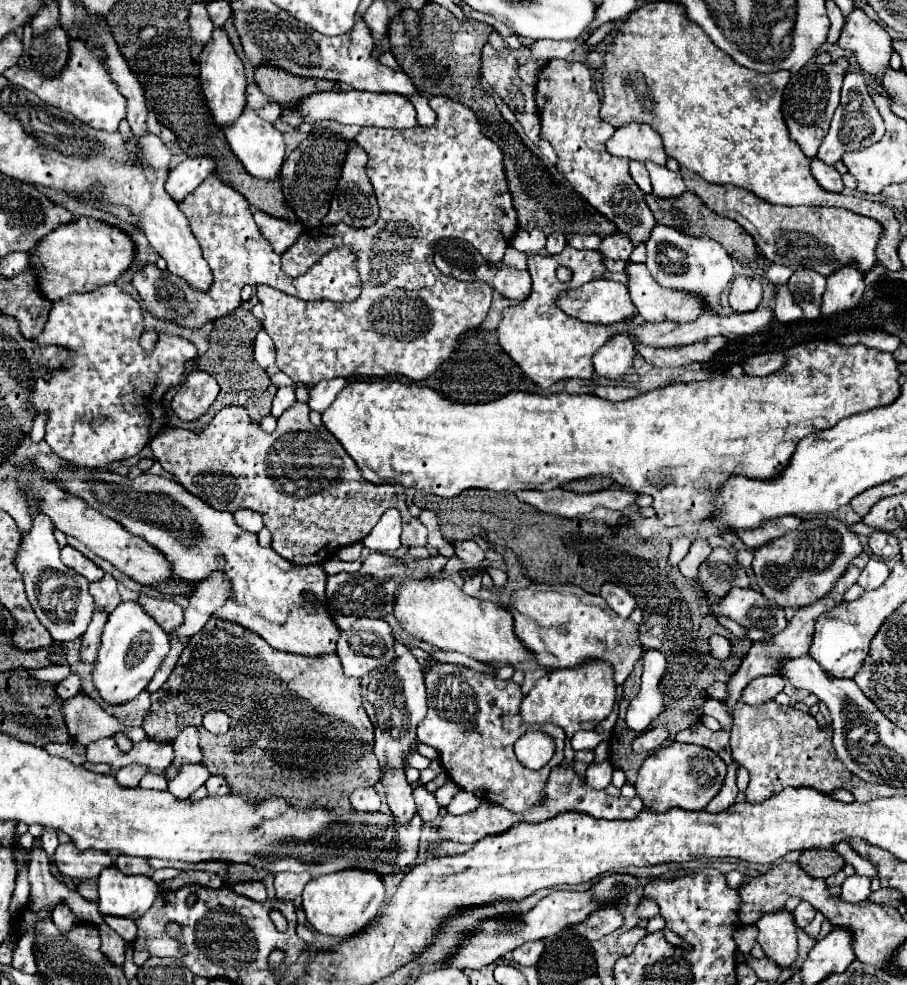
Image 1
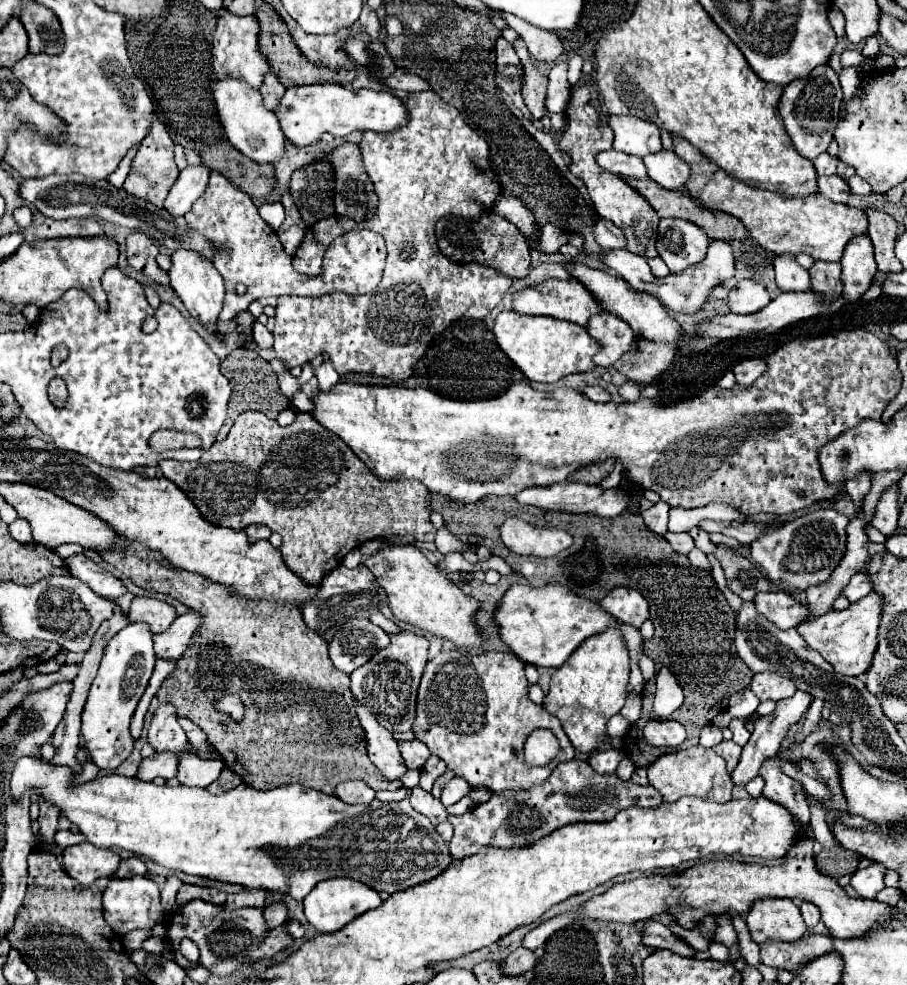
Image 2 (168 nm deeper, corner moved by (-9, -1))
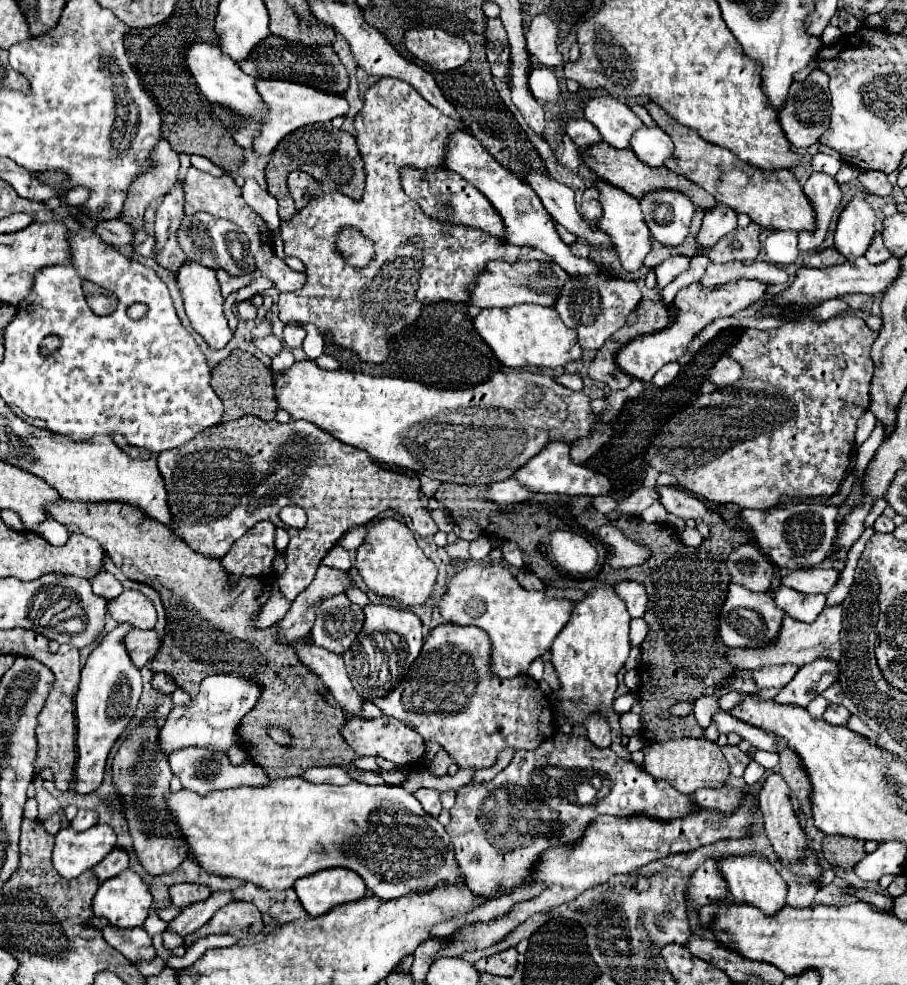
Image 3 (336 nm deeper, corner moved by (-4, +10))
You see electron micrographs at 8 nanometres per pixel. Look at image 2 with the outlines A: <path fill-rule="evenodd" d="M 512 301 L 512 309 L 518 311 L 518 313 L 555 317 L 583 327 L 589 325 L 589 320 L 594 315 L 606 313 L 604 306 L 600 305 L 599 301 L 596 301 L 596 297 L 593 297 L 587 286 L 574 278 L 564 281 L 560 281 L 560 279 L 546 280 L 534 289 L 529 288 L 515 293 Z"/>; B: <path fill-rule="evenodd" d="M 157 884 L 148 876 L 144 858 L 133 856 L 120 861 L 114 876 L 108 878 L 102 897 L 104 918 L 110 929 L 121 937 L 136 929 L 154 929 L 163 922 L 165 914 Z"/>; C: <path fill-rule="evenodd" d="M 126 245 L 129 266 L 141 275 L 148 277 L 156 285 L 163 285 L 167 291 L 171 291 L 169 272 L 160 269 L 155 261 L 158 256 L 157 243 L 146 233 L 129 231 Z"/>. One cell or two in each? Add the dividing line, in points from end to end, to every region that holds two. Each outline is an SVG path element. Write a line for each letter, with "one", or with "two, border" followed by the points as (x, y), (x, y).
A: one
B: two, border (113, 876), (127, 877), (135, 874), (147, 876)
C: one

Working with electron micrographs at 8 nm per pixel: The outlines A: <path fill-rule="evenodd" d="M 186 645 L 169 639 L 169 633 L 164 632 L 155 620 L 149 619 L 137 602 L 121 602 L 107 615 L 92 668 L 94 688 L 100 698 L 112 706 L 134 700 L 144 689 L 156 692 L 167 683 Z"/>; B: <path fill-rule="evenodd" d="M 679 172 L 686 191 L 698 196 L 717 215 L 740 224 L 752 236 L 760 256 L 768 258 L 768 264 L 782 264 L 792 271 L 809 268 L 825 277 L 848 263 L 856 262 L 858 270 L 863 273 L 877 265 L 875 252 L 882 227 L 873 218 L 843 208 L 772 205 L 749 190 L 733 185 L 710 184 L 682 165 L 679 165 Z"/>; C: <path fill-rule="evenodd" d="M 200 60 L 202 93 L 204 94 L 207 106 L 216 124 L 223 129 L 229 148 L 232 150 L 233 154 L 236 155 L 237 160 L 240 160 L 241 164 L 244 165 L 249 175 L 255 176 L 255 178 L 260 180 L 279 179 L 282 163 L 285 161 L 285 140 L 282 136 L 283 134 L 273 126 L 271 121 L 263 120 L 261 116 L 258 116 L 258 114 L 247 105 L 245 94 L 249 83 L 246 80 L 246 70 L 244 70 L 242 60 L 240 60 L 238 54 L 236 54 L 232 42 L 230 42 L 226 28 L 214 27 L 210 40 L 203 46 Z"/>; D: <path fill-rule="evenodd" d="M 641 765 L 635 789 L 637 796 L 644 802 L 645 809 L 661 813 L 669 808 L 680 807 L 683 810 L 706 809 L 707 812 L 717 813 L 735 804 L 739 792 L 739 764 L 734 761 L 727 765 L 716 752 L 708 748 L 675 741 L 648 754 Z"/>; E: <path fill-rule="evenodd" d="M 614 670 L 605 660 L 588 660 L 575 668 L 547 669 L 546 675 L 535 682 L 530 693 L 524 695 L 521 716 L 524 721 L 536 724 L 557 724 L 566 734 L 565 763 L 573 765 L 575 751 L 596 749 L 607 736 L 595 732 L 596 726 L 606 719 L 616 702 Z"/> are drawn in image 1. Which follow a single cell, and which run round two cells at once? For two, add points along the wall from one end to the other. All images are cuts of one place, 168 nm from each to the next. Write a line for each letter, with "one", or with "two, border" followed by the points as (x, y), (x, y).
A: two, border (173, 641), (159, 665), (145, 688)
B: one
C: two, border (246, 104), (237, 118), (222, 128)
D: two, border (727, 765), (726, 773), (719, 789), (705, 805), (705, 808)
E: two, border (594, 731), (576, 731), (573, 734), (572, 742), (575, 750)

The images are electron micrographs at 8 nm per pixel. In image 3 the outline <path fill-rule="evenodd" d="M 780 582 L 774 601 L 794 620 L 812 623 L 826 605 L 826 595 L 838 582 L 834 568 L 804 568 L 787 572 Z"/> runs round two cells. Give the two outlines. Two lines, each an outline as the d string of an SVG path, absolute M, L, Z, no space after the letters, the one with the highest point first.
M813 567L787 573L781 576L782 585L802 594L828 594L840 576L840 572L834 568Z
M780 585L772 595L785 614L805 623L812 623L826 605L825 594L802 594L785 585Z

